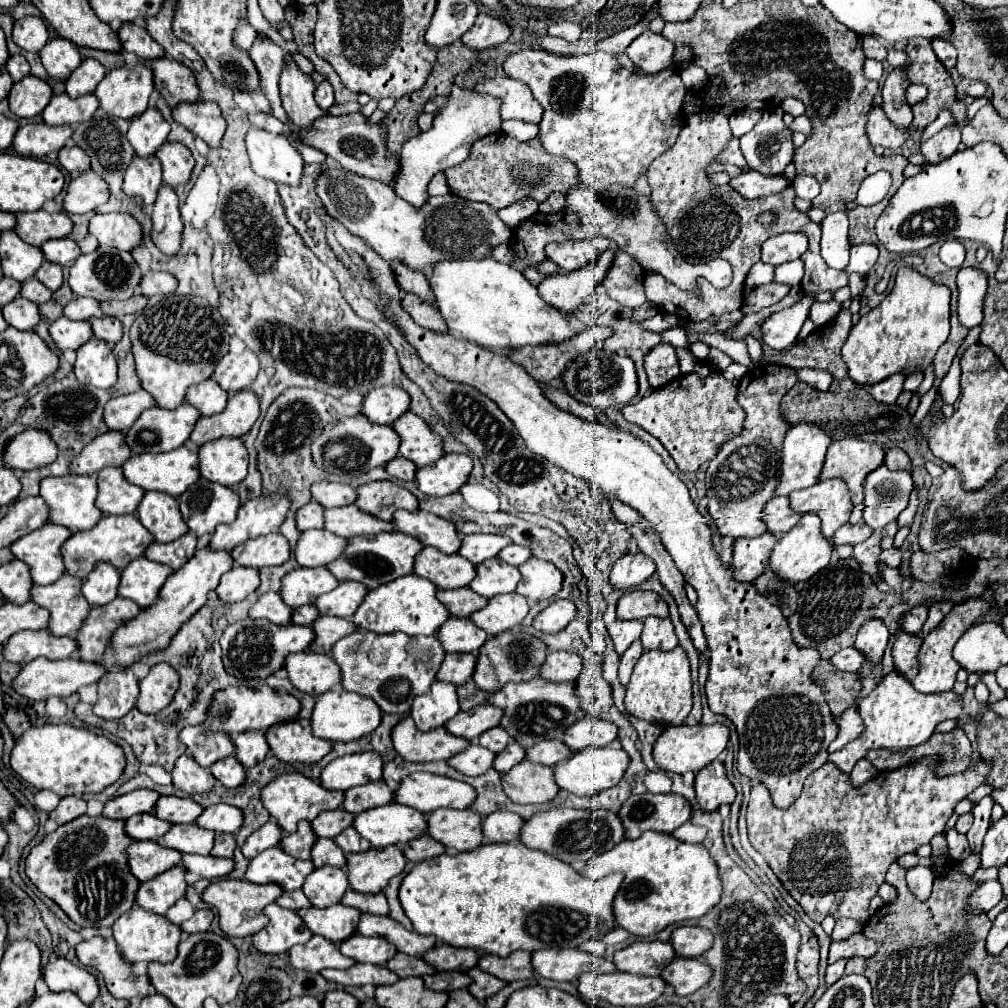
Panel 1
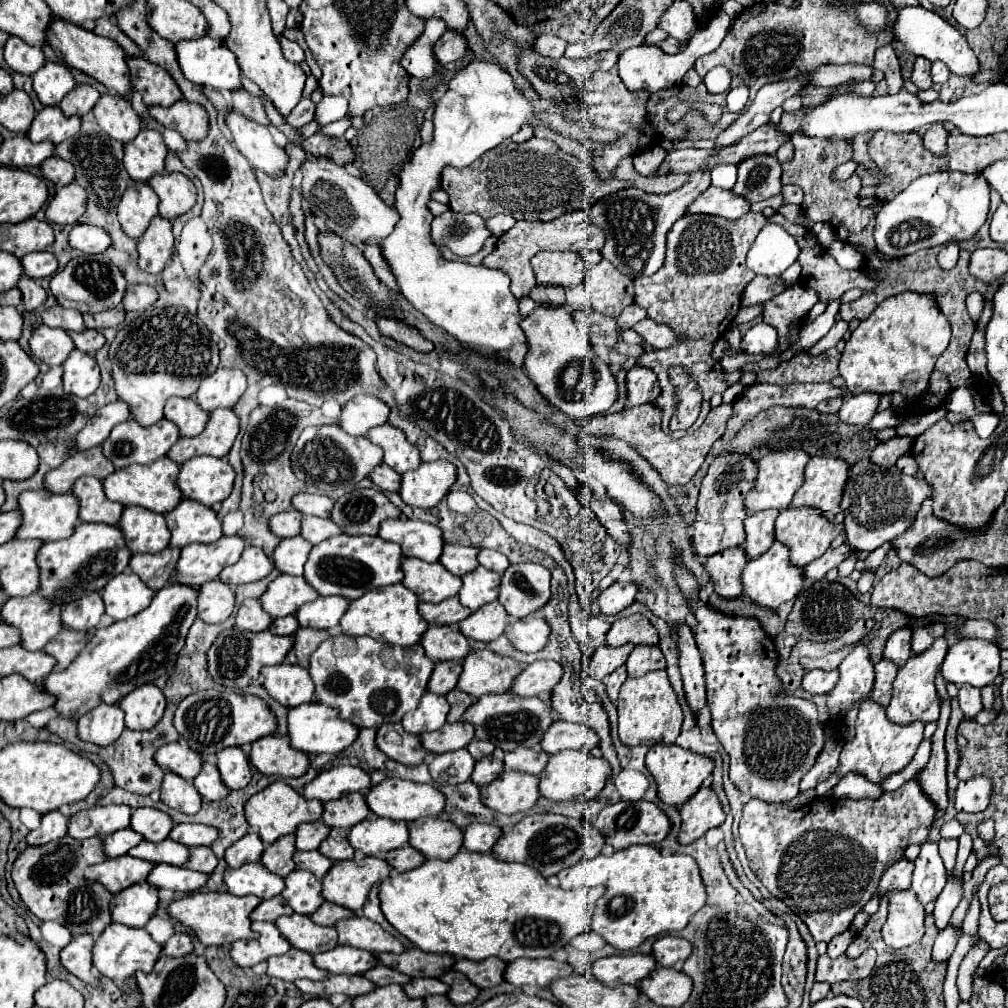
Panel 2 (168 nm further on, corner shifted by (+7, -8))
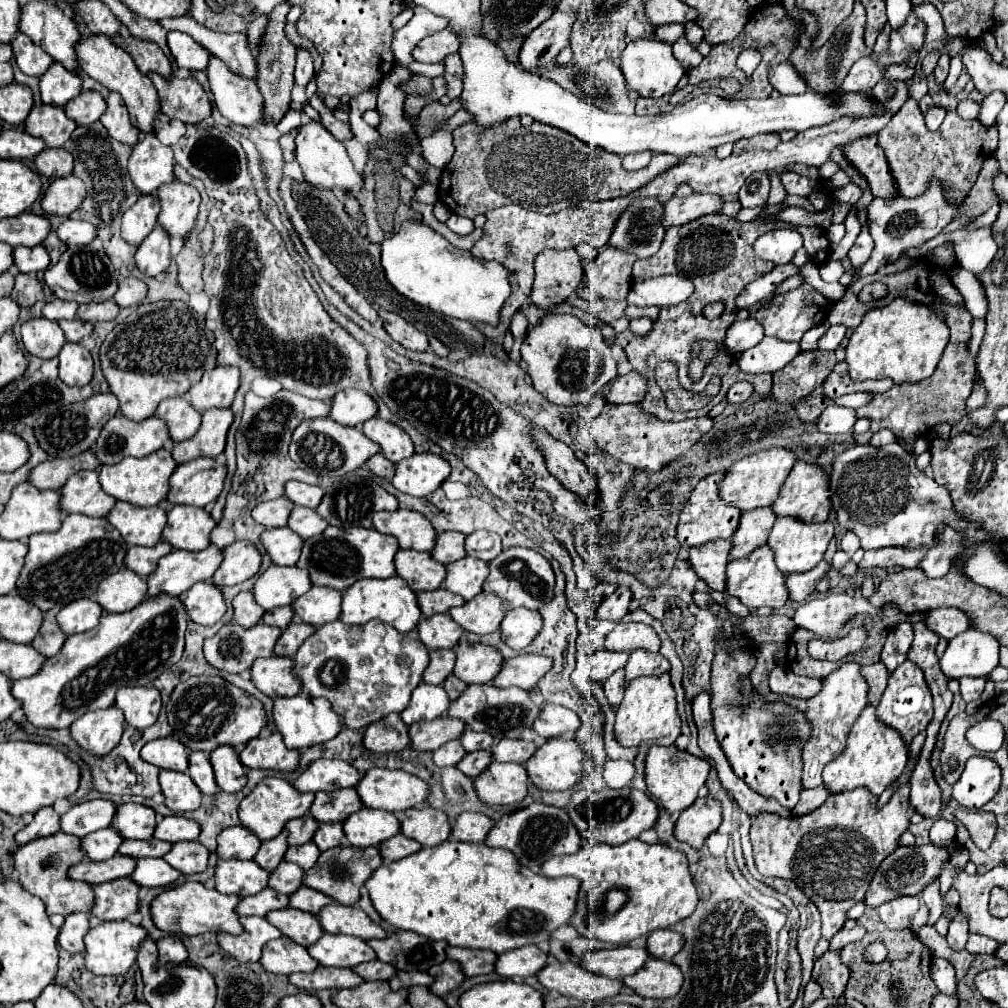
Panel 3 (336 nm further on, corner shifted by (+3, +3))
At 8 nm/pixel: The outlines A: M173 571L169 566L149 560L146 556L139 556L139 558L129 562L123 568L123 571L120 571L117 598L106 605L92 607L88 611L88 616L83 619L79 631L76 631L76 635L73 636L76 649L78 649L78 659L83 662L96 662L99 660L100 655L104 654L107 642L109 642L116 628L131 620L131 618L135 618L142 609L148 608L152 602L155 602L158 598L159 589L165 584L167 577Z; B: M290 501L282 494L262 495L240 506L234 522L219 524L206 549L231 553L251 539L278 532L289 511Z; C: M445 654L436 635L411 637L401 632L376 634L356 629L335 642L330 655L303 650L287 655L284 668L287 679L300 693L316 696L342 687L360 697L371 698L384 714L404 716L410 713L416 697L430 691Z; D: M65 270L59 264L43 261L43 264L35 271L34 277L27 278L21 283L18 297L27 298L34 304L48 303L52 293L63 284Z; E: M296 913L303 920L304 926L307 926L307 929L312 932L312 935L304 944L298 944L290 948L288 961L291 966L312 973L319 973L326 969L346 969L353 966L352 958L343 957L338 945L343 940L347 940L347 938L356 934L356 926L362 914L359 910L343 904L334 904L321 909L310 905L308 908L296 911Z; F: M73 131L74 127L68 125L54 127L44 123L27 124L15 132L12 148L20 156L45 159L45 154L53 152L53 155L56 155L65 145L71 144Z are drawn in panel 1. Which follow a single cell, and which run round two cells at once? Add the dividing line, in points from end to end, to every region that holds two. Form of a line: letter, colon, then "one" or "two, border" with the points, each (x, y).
A: two, border (118, 594), (121, 598), (132, 600), (141, 609)
B: one
C: two, border (331, 655), (339, 669), (340, 686)
D: two, border (33, 277), (36, 277), (52, 292)
E: two, border (312, 935), (318, 934), (337, 945)
F: one

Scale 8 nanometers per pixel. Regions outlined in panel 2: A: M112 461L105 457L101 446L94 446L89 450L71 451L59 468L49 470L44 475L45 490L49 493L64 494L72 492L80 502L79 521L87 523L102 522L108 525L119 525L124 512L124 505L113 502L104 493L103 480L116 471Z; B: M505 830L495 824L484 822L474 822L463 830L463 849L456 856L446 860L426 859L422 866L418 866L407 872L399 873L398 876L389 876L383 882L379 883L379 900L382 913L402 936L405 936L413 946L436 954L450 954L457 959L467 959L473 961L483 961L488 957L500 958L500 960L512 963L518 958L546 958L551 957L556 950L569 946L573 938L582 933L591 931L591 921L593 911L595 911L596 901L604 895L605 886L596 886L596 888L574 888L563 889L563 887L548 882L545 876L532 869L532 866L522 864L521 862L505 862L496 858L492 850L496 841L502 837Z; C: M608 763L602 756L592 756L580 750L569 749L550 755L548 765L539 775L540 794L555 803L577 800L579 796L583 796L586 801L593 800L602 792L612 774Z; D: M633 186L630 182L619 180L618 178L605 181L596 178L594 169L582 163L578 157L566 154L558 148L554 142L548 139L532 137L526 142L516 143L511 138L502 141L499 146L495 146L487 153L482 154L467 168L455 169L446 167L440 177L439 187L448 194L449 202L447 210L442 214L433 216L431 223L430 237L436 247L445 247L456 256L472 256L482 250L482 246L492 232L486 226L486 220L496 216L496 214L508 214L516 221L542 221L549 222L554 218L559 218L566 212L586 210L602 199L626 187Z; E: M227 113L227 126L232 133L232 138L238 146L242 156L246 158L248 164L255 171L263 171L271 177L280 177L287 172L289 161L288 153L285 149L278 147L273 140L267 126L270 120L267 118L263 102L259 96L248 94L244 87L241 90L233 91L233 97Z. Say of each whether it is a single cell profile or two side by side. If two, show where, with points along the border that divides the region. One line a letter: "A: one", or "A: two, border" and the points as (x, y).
A: two, border (102, 481), (91, 475), (82, 475), (73, 484), (71, 491)
B: two, border (463, 849), (477, 851), (491, 853)
C: one
D: two, border (448, 207), (453, 211), (475, 212), (486, 219)
E: two, border (230, 108), (248, 117), (266, 127)

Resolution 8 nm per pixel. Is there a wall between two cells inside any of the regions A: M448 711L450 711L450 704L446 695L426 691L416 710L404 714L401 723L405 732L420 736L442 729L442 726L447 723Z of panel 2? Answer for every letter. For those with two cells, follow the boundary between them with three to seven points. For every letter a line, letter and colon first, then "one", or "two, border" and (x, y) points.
A: one

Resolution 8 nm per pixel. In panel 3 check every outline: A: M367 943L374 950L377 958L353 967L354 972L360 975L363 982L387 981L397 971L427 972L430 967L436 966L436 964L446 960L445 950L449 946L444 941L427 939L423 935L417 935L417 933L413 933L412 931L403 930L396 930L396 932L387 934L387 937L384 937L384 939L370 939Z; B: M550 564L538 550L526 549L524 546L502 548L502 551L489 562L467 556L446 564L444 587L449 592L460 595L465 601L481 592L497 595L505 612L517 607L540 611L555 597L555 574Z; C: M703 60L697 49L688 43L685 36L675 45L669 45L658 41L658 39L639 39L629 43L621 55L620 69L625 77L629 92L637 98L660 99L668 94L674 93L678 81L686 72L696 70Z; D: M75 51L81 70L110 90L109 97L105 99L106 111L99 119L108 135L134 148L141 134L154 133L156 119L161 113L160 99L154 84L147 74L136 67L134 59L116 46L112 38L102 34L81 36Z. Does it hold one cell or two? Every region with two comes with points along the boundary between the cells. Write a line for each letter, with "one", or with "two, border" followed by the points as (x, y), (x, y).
A: two, border (377, 957), (387, 962), (397, 970)
B: two, border (487, 562), (488, 573), (481, 586), (483, 591)
C: two, border (671, 45), (673, 56), (685, 70)
D: two, border (110, 92), (115, 91), (120, 96), (128, 111), (129, 120), (141, 133)

